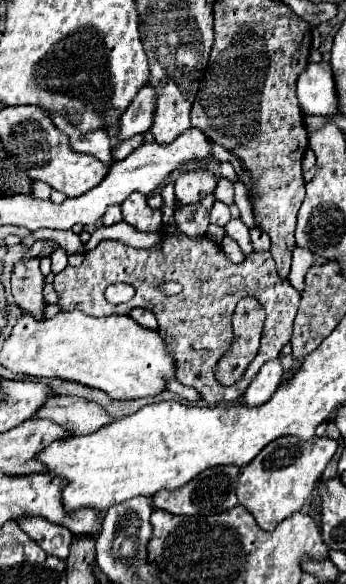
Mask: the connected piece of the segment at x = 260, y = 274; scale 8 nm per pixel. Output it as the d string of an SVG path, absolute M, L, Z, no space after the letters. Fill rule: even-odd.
M162 231L160 243L150 249L134 249L114 239L100 241L96 249L84 255L80 267L68 265L64 271L56 273L54 289L60 295L60 305L64 307L64 311L78 309L86 315L102 317L114 313L126 315L132 307L150 309L158 319L158 329L160 335L166 339L168 351L178 359L178 381L194 387L202 395L202 399L212 405L232 403L240 399L260 367L280 355L280 349L290 341L292 321L300 301L300 293L290 285L290 281L278 277L274 259L268 251L250 253L242 263L236 265L226 257L222 247L208 237L192 239L188 235L172 235L168 231ZM118 281L130 283L136 289L136 295L130 303L110 305L104 297L104 289ZM158 281L176 281L182 285L182 291L178 295L162 295L154 291L154 285ZM248 295L256 297L266 309L264 335L258 355L254 357L242 379L226 387L216 381L214 371L218 361L234 341L234 307L242 297Z

